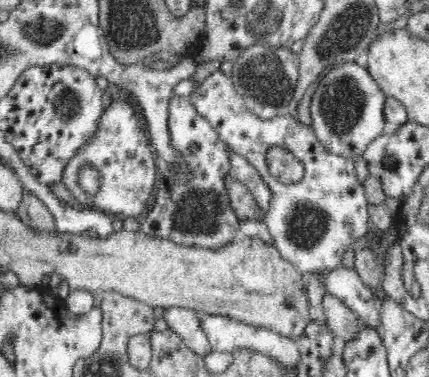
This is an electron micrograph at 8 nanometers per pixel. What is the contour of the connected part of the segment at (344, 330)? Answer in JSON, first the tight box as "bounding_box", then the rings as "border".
{"bounding_box":[322,293,361,344],"border":[[[327,293],[322,299],[322,308],[323,320],[341,344],[357,335],[361,327],[360,319],[339,298]]]}

